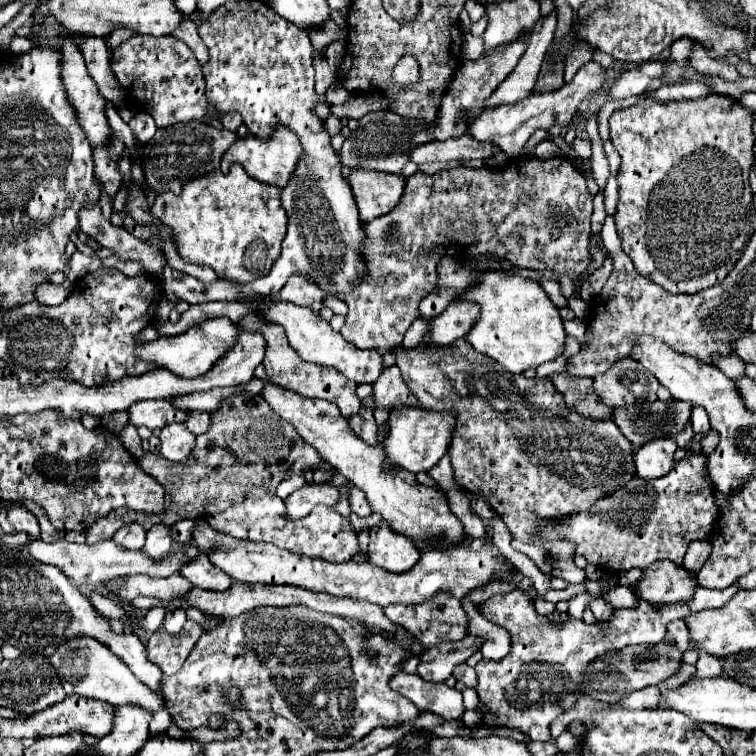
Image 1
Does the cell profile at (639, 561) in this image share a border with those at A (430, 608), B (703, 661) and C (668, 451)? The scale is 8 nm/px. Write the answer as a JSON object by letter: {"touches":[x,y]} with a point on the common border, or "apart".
{"A":"apart","B":"apart","C":{"touches":[657,477]}}

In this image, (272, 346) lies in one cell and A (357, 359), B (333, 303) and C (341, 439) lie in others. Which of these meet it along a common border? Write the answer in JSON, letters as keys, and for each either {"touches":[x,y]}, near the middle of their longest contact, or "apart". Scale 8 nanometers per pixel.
{"A":{"touches":[297,352]},"B":"apart","C":{"touches":[310,397]}}

